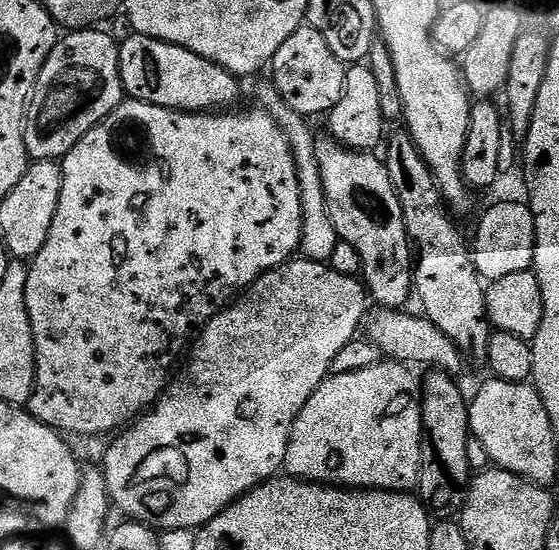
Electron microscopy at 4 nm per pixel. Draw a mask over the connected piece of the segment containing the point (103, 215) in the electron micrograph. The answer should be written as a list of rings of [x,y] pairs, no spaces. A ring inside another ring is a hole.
[[[121,101],[120,106],[109,115],[108,125],[116,125],[116,121],[124,121],[124,117],[136,117],[136,121],[144,121],[144,125],[152,129],[156,153],[160,153],[160,161],[164,161],[164,169],[168,169],[168,181],[164,181],[164,189],[160,189],[160,193],[152,197],[152,205],[148,205],[148,185],[144,185],[144,197],[140,197],[140,189],[132,189],[132,193],[128,193],[128,185],[96,185],[96,213],[60,213],[60,217],[54,215],[54,223],[50,223],[50,231],[42,251],[31,258],[26,279],[26,311],[30,311],[30,327],[34,335],[36,382],[26,408],[42,423],[61,434],[77,433],[80,437],[100,437],[103,433],[112,432],[115,434],[151,409],[160,394],[168,388],[170,374],[177,368],[194,334],[203,329],[205,323],[233,298],[249,289],[262,274],[285,265],[297,256],[304,212],[298,171],[294,167],[290,143],[286,143],[282,127],[278,127],[278,123],[274,123],[274,119],[264,109],[253,107],[245,113],[232,112],[236,111],[186,113],[145,101]]]

